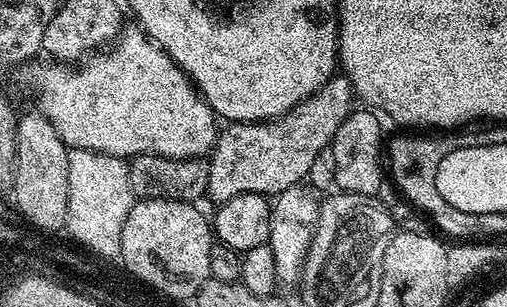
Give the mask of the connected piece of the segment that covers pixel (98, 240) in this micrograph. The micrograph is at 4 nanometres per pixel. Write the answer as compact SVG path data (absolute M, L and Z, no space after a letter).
M70 150L68 156L68 190L71 193L70 226L72 234L86 245L91 254L103 260L120 255L120 232L128 212L136 201L128 172L127 159L91 150Z

